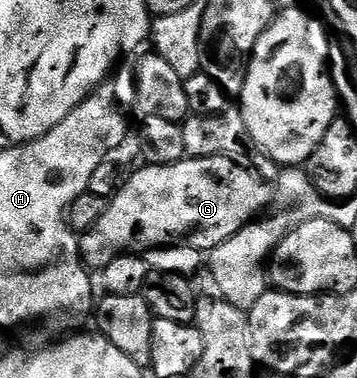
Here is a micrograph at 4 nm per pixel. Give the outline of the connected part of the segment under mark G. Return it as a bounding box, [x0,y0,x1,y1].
[81,156,276,268]

